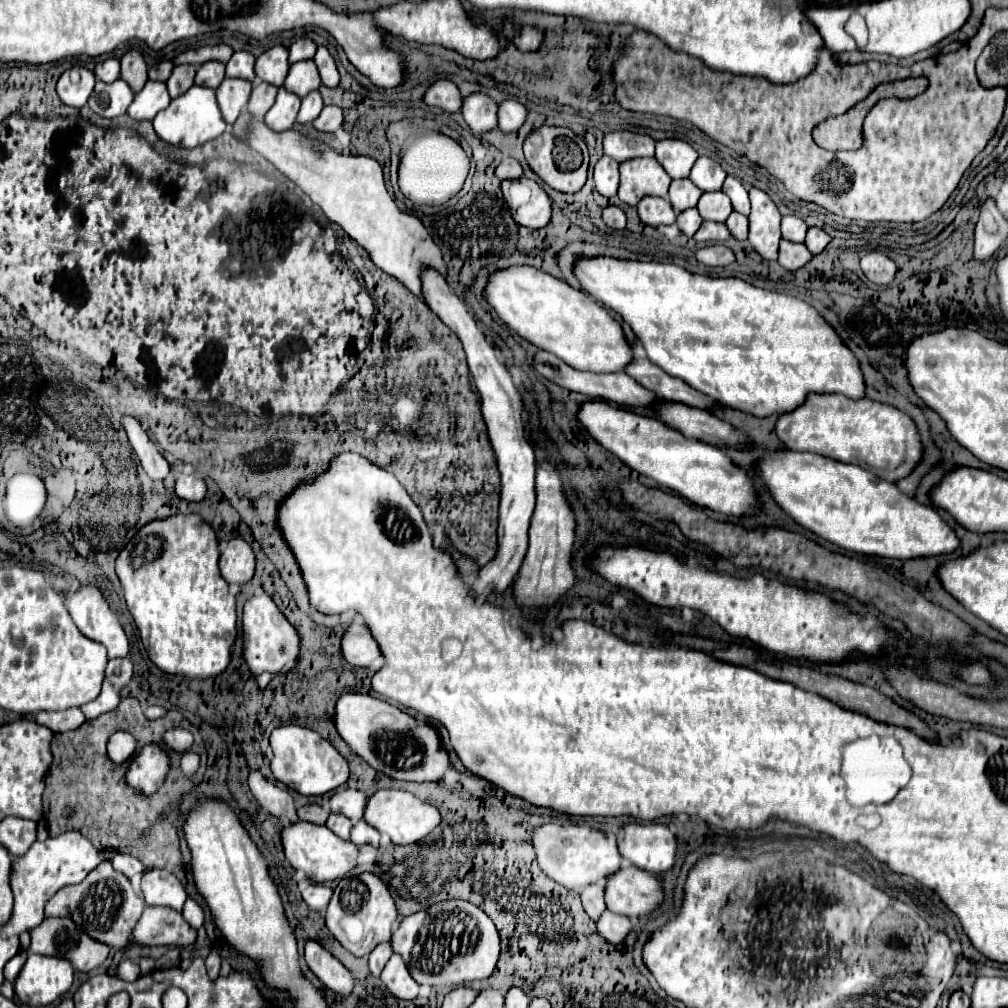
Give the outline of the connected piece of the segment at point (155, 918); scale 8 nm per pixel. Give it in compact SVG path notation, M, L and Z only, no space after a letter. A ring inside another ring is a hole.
M147 906L133 938L117 954L123 956L129 948L151 948L151 946L189 946L195 942L197 932L183 920L181 912L167 906Z

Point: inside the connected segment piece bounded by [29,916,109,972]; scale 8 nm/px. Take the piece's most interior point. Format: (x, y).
(60, 937)

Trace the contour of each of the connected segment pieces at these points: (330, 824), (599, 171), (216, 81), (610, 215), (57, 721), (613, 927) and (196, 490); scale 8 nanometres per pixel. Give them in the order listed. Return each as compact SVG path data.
M331 814L329 820L327 820L327 828L333 830L339 838L343 840L349 840L349 834L351 834L351 828L353 828L353 822L347 820L345 816L339 816L339 814Z
M603 156L595 164L595 186L599 194L603 194L605 198L611 198L617 194L617 186L619 186L619 162L617 160Z
M205 62L199 66L197 76L195 76L195 84L207 86L207 88L217 88L225 78L225 64L223 62Z
M607 206L603 208L603 220L611 228L625 228L625 212L619 206Z
M69 708L63 712L39 712L35 714L35 722L53 732L67 732L79 728L85 722L85 716L79 708Z
M605 912L599 922L597 922L597 932L609 940L611 944L623 944L623 940L629 936L629 932L633 930L633 924L627 916L621 914L613 914L613 912Z
M179 474L175 482L175 492L181 500L187 502L201 502L205 498L205 482L195 476L185 476Z

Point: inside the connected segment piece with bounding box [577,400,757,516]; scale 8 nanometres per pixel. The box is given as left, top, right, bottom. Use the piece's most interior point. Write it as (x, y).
(696, 470)

